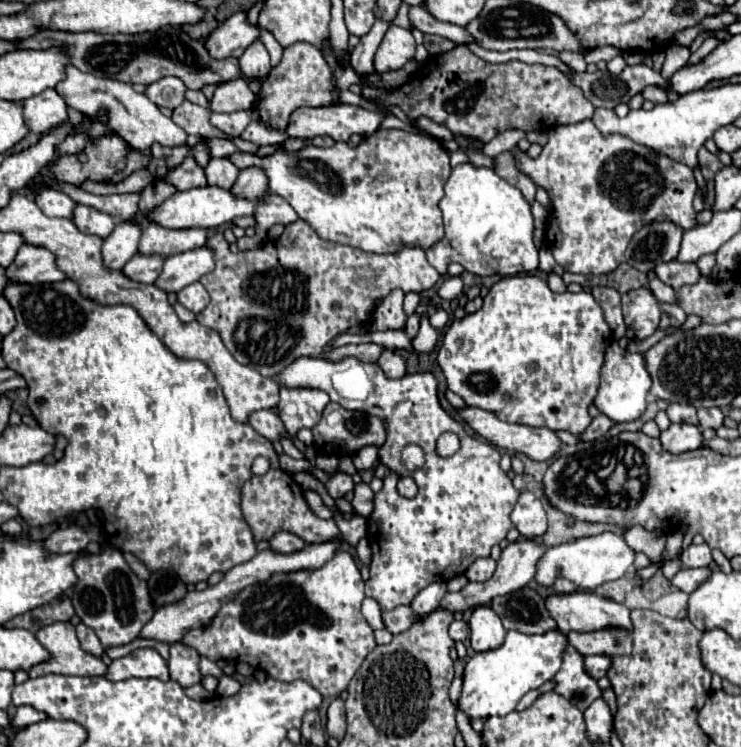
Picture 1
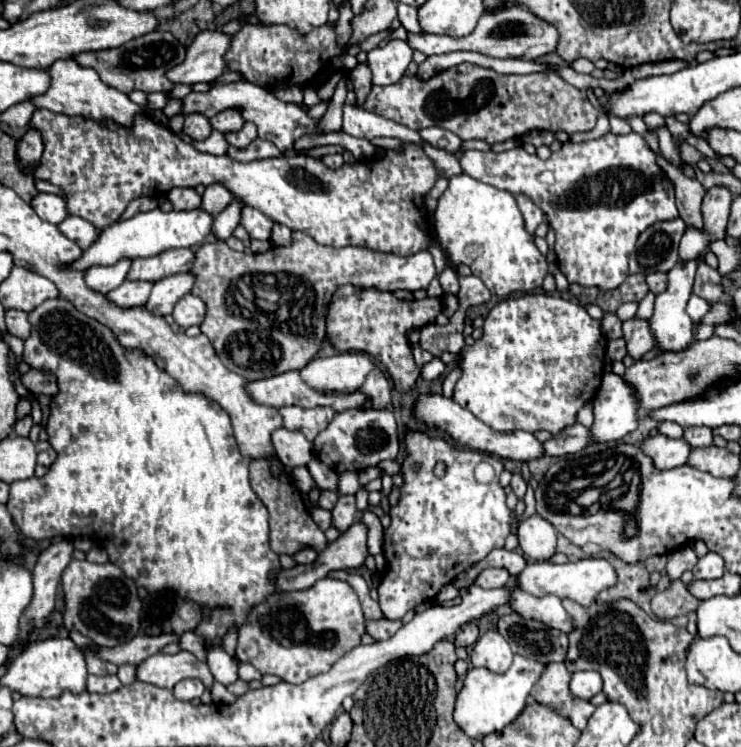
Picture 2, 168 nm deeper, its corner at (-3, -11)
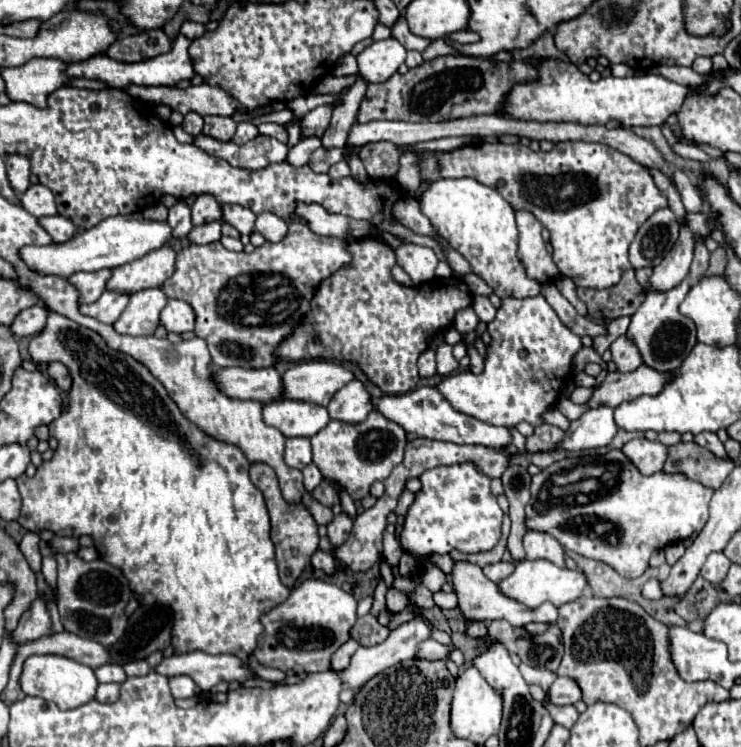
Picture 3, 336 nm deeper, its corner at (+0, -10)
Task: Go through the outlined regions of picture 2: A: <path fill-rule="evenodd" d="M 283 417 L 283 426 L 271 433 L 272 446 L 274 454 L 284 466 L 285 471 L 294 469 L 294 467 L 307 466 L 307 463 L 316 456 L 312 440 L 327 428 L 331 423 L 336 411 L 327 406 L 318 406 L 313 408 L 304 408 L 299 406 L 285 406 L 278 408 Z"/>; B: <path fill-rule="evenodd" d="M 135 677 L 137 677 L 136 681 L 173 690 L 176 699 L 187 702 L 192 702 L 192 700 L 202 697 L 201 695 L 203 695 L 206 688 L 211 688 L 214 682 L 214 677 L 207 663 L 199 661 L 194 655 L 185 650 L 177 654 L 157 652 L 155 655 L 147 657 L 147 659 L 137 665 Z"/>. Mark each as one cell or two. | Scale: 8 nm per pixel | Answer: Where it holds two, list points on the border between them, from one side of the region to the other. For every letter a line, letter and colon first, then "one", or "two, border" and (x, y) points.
A: two, border (282, 426), (291, 430), (298, 430), (311, 440)
B: two, border (206, 687), (197, 677), (185, 677), (173, 689)

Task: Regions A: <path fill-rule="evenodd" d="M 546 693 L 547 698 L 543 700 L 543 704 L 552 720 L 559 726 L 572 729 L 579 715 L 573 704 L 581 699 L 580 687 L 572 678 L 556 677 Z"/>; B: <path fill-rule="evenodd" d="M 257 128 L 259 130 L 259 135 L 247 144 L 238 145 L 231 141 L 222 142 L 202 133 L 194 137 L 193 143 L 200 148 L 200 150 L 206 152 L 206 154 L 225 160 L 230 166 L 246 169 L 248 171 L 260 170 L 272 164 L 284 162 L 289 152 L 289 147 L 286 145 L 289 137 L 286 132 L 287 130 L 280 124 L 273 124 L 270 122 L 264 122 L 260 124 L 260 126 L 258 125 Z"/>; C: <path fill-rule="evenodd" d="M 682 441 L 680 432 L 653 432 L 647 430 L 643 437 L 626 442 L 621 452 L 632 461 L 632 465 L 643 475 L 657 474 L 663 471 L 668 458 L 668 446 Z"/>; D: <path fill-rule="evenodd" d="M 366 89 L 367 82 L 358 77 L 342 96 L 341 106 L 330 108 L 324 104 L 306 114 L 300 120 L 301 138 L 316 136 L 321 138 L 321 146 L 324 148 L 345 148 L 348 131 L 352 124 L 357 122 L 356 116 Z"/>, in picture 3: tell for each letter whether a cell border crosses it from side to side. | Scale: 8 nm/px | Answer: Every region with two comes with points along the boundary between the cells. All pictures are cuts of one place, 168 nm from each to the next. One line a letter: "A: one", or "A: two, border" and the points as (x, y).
A: two, border (546, 699), (556, 705), (572, 705)
B: two, border (259, 134), (271, 135), (285, 143)
C: two, border (643, 437), (659, 441), (666, 447)
D: two, border (333, 108), (327, 128), (321, 137)

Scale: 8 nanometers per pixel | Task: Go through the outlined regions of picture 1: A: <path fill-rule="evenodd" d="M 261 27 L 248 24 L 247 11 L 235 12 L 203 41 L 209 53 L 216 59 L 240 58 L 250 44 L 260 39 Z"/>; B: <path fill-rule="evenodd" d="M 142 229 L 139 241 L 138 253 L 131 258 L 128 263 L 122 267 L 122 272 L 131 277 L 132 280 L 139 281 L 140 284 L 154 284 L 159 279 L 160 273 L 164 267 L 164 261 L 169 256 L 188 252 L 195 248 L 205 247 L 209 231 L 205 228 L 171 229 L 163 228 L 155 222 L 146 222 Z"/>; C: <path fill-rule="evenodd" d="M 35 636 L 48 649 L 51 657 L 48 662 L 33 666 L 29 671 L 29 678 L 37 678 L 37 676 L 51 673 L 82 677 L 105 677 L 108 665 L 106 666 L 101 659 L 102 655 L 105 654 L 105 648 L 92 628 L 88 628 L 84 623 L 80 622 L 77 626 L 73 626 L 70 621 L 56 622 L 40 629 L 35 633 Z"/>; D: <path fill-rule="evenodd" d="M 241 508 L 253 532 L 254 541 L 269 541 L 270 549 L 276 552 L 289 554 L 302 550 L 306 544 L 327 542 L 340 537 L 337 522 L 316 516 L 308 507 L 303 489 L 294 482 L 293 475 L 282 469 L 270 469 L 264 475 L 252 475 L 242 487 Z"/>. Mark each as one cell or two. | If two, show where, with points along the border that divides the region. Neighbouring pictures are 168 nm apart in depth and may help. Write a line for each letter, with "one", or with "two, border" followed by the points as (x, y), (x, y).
A: one
B: two, border (138, 253), (151, 254), (156, 252), (165, 258)
C: two, border (75, 626), (74, 633), (79, 645), (88, 653), (100, 658)
D: two, border (268, 540), (278, 531), (284, 530), (295, 533), (306, 543)

